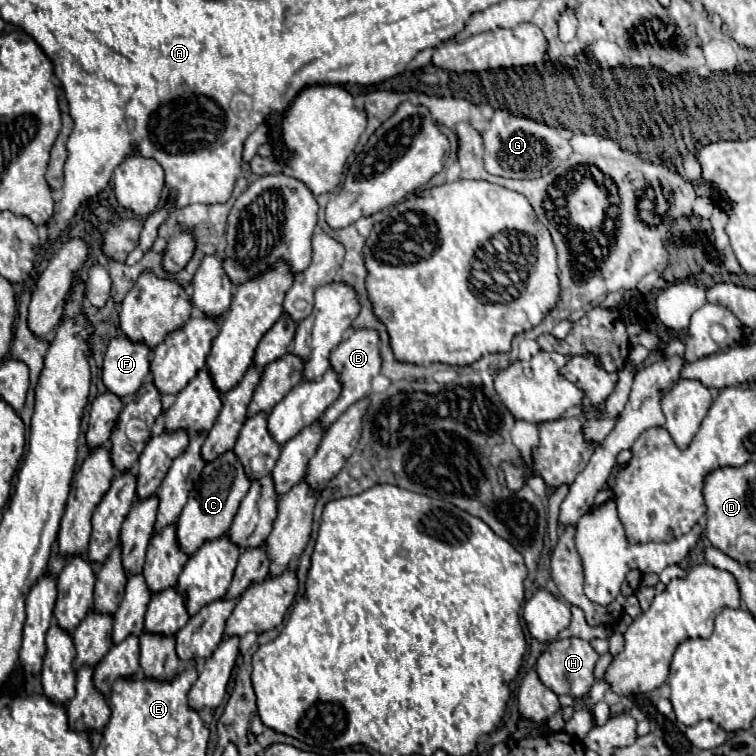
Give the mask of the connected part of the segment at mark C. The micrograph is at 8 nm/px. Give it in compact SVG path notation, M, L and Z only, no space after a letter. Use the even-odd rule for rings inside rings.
M232 450L220 454L212 462L206 462L202 476L200 476L200 482L196 484L196 490L190 492L190 498L178 518L176 536L178 536L178 542L186 554L196 552L202 546L202 542L218 538L228 532L228 528L238 512L238 506L240 506L242 498L246 496L250 484L252 484L252 480L248 478L242 462L238 460L238 456Z

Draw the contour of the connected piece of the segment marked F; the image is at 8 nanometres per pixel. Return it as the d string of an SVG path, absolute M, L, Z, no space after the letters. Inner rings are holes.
M128 336L110 340L102 380L110 392L124 398L134 394L150 372L150 348L144 342L132 342Z

